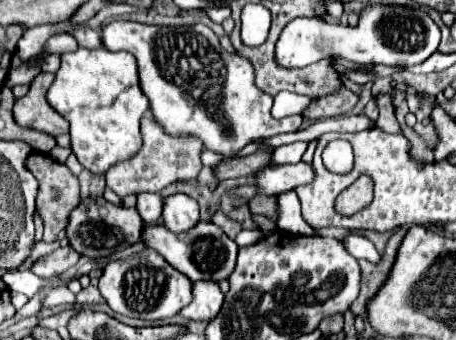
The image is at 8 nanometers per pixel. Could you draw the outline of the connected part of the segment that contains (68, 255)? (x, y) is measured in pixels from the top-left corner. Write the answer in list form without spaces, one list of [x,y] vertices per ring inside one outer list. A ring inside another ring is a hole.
[[[69,246],[65,248],[57,248],[55,252],[39,258],[33,266],[31,272],[41,276],[41,278],[49,278],[55,274],[63,274],[65,270],[69,270],[71,266],[75,266],[79,260],[79,254],[75,250],[71,250]]]

